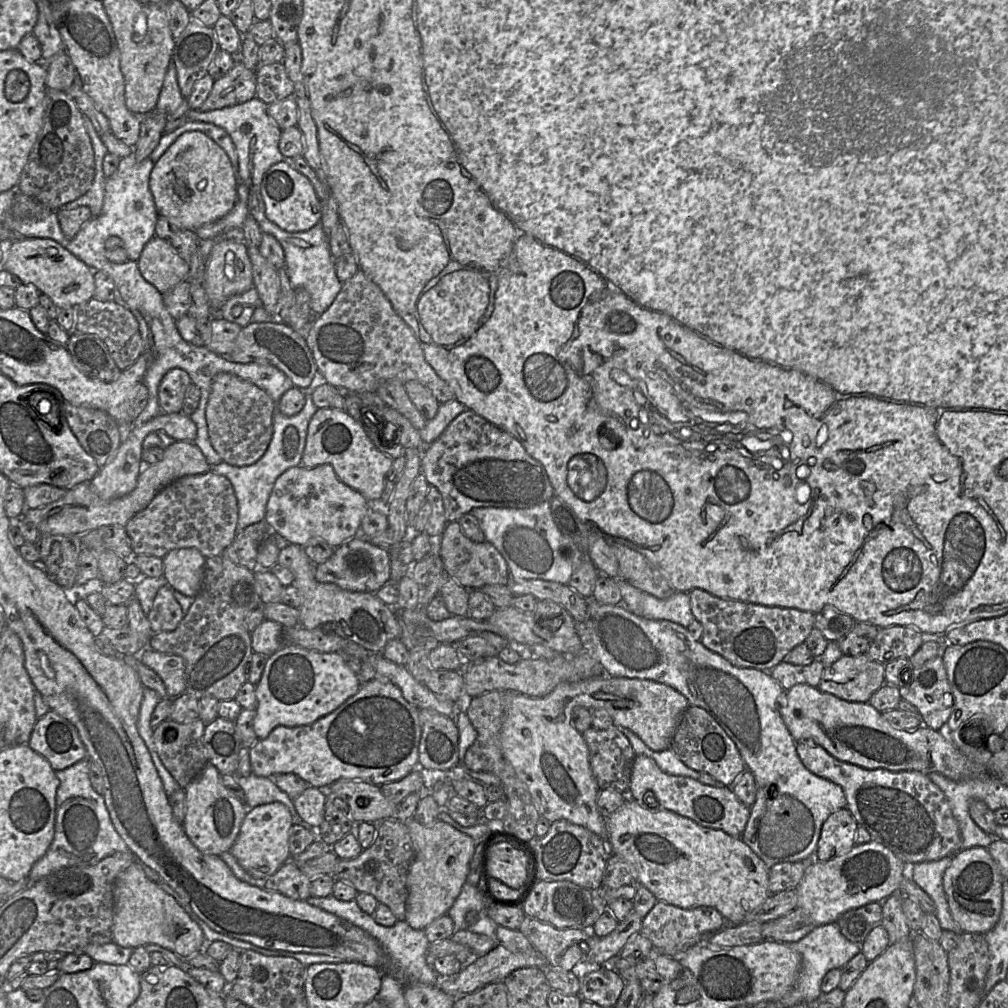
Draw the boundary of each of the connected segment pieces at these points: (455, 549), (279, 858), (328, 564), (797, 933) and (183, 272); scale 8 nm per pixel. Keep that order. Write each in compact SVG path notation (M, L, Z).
M457 521L448 522L440 537L439 553L444 571L468 590L485 585L506 585L510 579L509 568L500 552L488 541L474 542L466 537Z
M271 802L248 808L238 836L229 852L252 877L267 879L290 859L288 838L292 825L292 816L288 808L281 802Z
M360 535L335 548L333 555L315 567L315 579L320 583L333 583L353 592L374 593L390 582L390 555Z
M796 907L788 914L762 924L762 935L765 940L793 943L810 933L816 923L801 908Z
M153 236L145 245L138 266L142 276L162 294L182 281L188 280L190 264L179 256L169 241Z

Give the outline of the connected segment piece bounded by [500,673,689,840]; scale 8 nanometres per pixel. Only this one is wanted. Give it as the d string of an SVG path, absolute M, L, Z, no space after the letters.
M603 675L578 682L559 683L543 697L530 697L522 693L507 693L507 709L500 733L500 745L505 759L513 766L518 777L526 784L541 817L549 822L567 820L583 826L607 840L606 819L597 807L600 787L593 776L589 748L571 723L576 706L587 709L605 709L617 727L634 732L653 751L663 751L671 746L679 719L689 707L688 699L673 687L648 679L620 678Z

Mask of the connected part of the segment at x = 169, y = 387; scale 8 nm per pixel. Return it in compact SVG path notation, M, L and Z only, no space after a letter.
M172 368L169 370L163 377L158 390L162 412L181 412L186 391L191 383L191 377L184 369Z

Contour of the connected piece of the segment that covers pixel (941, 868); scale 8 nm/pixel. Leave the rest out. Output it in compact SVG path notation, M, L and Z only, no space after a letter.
M949 855L935 861L915 863L910 866L908 871L909 877L934 901L936 906L935 915L939 920L942 930L961 934L960 927L951 915L943 889L943 874L952 857L952 855Z

